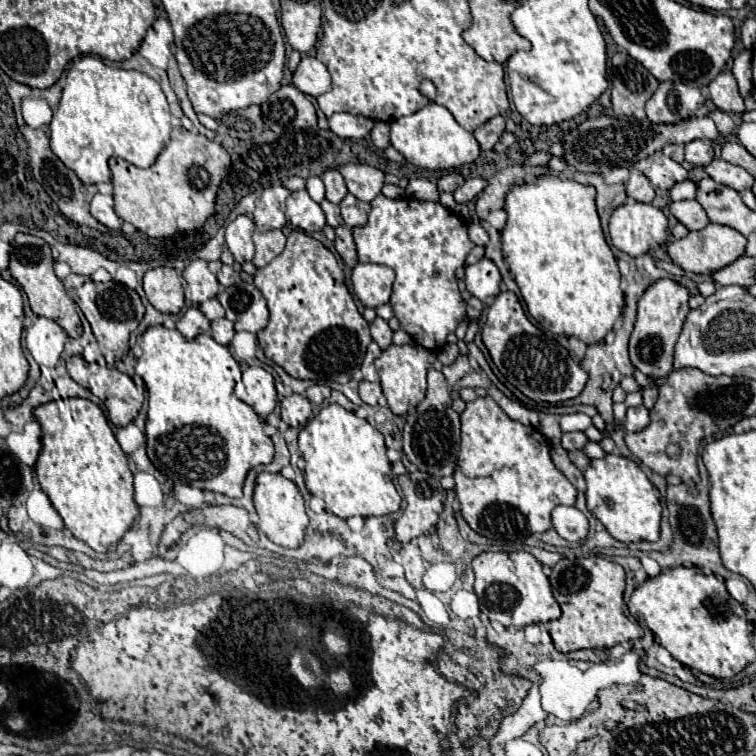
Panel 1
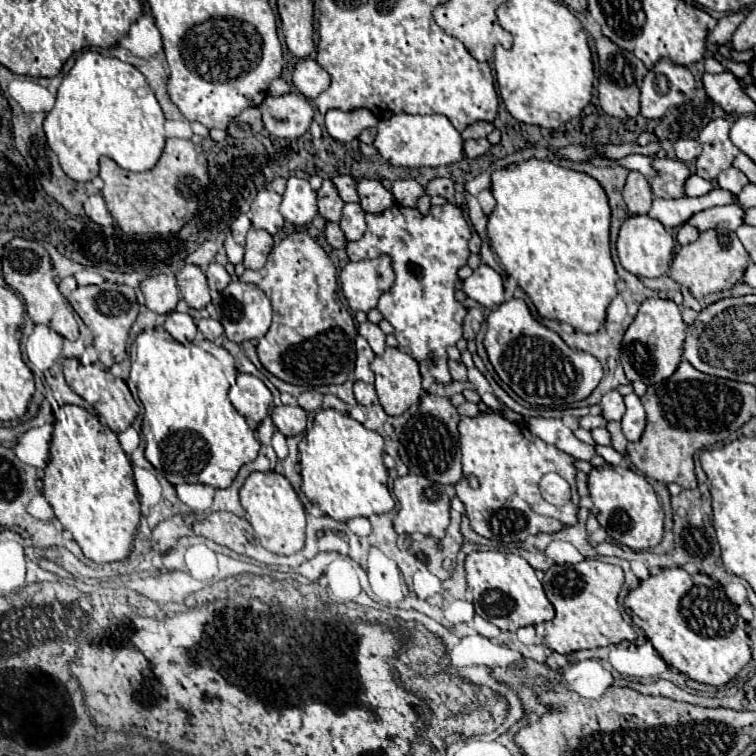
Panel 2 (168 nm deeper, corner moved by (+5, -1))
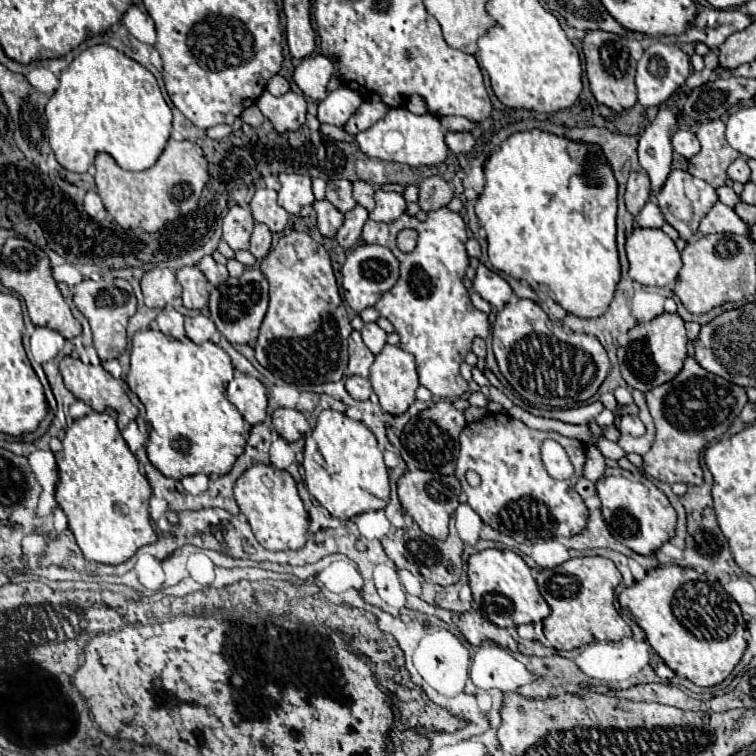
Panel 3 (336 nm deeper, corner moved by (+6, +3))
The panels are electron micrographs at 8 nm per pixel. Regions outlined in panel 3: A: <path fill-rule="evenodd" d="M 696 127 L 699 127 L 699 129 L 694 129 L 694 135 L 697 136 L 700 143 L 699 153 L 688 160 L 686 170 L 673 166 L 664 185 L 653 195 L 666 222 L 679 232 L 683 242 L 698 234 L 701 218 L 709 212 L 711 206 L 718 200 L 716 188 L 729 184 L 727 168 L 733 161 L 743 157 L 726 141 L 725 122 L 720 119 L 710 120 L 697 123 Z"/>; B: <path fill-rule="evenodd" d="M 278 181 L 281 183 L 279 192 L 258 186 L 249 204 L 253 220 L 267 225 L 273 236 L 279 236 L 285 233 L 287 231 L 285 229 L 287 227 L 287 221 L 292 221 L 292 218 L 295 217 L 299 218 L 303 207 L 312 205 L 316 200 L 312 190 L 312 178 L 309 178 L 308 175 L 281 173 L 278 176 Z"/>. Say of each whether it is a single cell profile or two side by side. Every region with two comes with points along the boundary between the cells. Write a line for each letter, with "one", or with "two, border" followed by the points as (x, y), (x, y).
A: two, border (685, 170), (705, 180), (715, 188)
B: two, border (278, 192), (277, 202), (291, 218)

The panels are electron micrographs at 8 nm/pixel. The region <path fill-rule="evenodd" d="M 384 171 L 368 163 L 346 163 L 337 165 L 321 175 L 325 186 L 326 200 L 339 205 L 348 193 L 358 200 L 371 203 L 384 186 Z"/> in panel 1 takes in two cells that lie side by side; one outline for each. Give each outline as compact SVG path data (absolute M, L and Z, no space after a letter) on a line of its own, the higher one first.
M346 163L337 165L336 169L344 178L348 193L358 200L371 203L384 186L384 171L368 163Z
M329 169L320 177L325 186L326 200L339 205L344 196L348 194L343 176L337 169Z

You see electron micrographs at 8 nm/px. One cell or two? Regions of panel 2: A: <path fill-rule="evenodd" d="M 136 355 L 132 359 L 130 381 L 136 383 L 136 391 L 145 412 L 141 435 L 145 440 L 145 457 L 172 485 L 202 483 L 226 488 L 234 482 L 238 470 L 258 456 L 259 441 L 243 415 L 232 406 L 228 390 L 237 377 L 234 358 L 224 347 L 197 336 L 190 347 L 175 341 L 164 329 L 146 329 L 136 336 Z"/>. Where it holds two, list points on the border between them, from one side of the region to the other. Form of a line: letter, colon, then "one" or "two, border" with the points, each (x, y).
A: one

